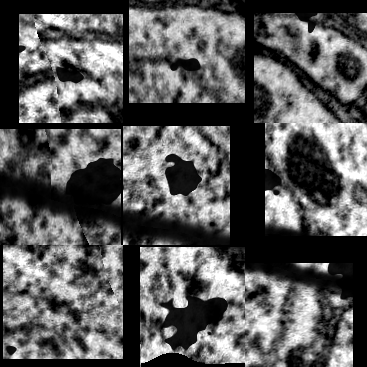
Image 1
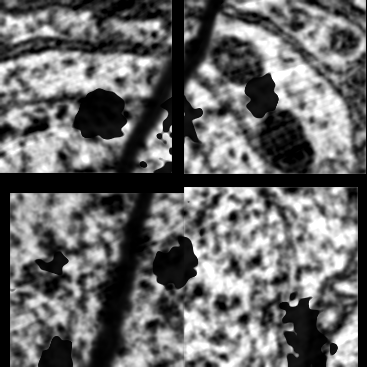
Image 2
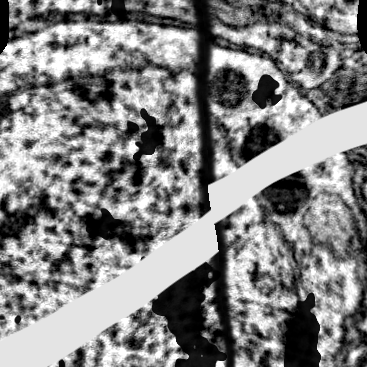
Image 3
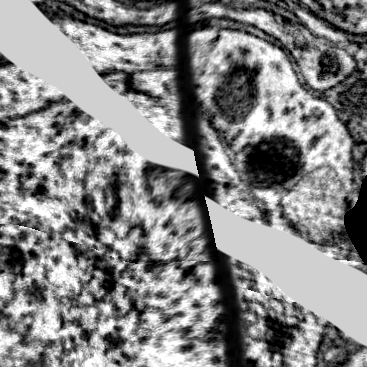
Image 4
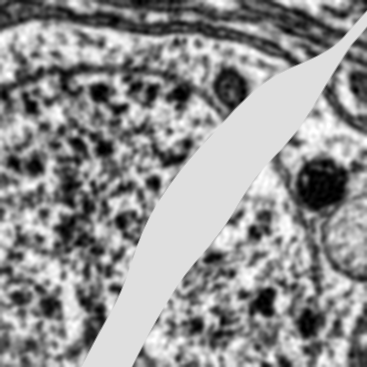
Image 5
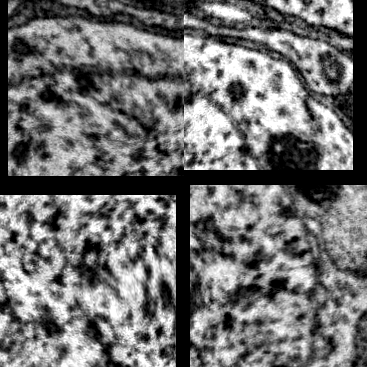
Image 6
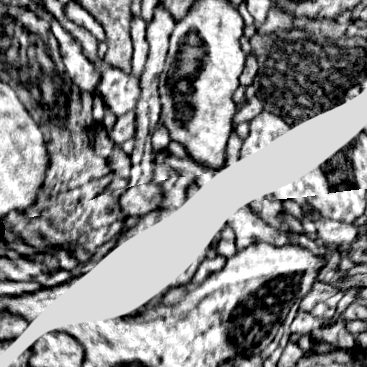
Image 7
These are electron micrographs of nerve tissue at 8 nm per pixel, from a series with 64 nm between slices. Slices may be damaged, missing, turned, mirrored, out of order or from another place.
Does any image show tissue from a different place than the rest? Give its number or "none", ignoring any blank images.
7

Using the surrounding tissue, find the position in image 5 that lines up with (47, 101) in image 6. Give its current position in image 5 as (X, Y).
(26, 109)

